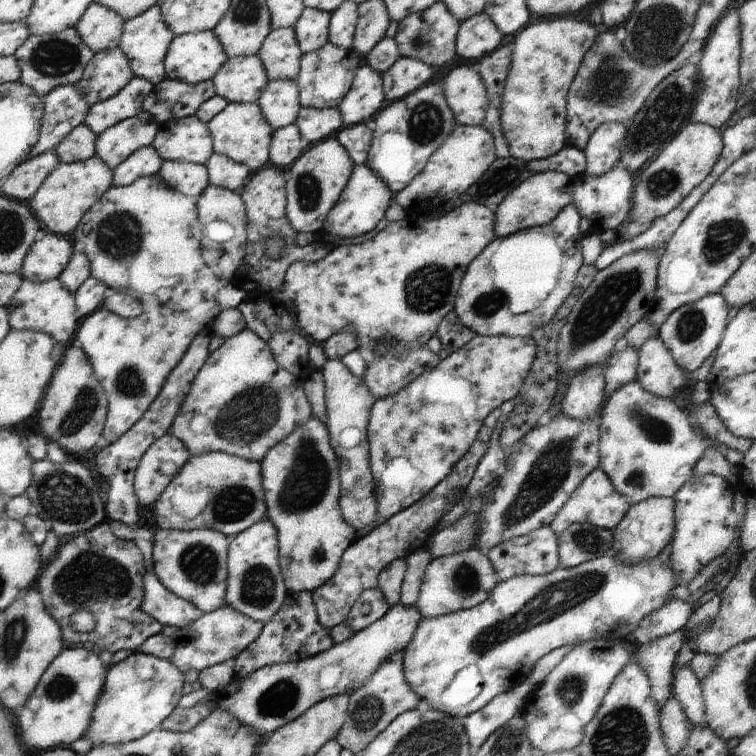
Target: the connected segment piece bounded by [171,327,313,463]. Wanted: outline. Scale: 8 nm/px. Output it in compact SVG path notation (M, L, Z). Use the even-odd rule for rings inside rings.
M246 327L227 338L218 349L208 355L171 426L173 435L184 443L192 457L209 452L223 452L260 463L270 448L308 422L312 416L311 404L304 394L302 383L276 362L269 344ZM197 414L206 416L210 424L201 434L190 430L188 425Z

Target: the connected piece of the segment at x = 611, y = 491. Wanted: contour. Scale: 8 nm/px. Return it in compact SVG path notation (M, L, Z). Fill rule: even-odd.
M598 468L584 478L580 486L570 495L562 510L556 514L549 527L557 535L572 523L588 523L595 527L614 530L630 508L629 500L614 488L606 473Z

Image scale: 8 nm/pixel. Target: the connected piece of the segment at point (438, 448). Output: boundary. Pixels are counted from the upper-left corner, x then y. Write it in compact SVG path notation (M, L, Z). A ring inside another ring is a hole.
M476 335L460 350L442 359L434 370L424 371L401 391L385 399L378 399L372 405L367 426L366 444L369 445L369 461L374 477L379 516L374 525L356 530L357 538L362 538L376 525L387 518L408 509L424 498L432 488L440 484L453 466L468 452L476 440L483 420L494 410L512 400L522 388L528 371L536 356L537 346L530 337Z

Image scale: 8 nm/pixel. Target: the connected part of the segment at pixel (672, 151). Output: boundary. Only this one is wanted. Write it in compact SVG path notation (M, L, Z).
M687 122L676 136L638 176L624 226L615 230L616 238L629 241L640 236L657 218L672 212L709 174L723 149L723 135L704 123Z

